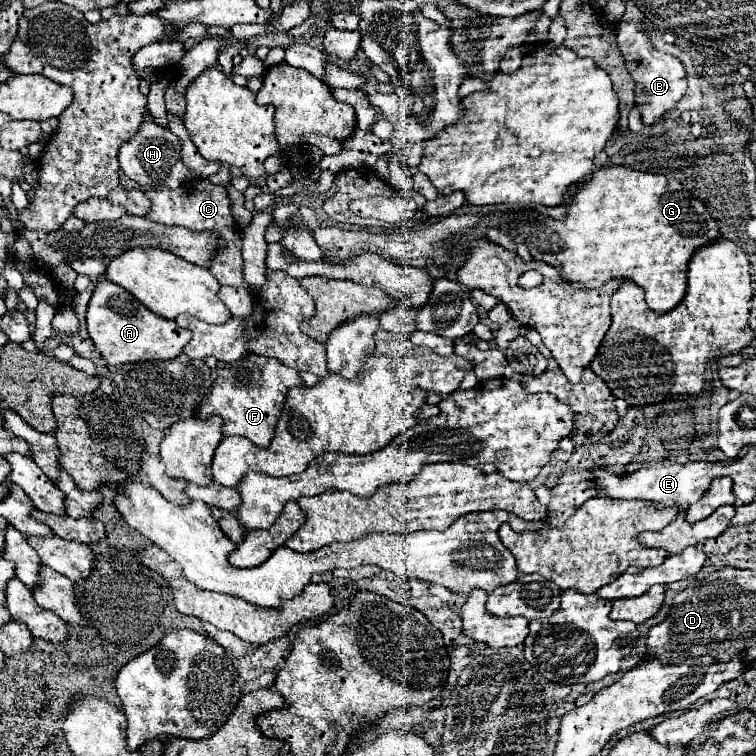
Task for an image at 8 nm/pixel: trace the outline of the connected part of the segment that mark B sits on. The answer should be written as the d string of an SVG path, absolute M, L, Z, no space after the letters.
M628 1L626 3L626 13L618 23L616 29L616 41L618 47L622 49L622 55L626 59L628 71L636 81L636 105L642 111L642 121L644 123L654 123L658 121L672 105L676 105L684 91L686 91L686 71L680 63L680 59L668 55L668 53L660 53L652 47L652 43L644 37L644 33L638 29L638 23L642 21L642 13L640 9Z

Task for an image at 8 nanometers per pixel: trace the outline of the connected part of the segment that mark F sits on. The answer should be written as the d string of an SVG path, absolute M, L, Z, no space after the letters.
M248 355L236 365L226 365L220 361L218 367L212 369L212 379L214 379L212 391L200 403L198 417L206 419L210 415L220 415L224 419L224 425L222 425L224 435L246 437L262 449L268 447L272 441L274 427L282 411L282 405L286 401L288 389L304 385L298 369L292 369L274 357L270 359L260 355Z

